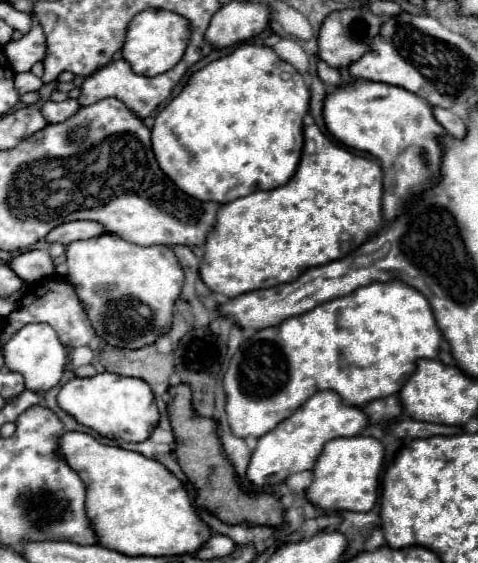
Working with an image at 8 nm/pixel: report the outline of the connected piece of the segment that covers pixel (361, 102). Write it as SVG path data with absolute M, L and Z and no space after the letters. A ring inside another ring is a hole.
M354 79L352 83L334 87L324 97L322 115L326 129L334 139L352 149L366 149L382 163L382 213L386 221L400 215L400 207L404 207L404 199L408 199L408 195L424 191L424 187L432 187L432 183L440 177L442 151L438 137L446 131L434 119L432 107L418 95L402 87Z

